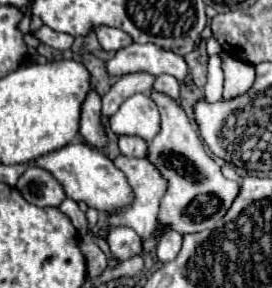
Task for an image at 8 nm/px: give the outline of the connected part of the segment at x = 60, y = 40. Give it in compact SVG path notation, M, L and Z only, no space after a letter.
M43 25L43 27L35 33L35 37L39 37L41 43L45 43L45 45L49 45L49 47L53 47L53 49L59 49L59 51L71 49L71 47L73 47L73 41L75 41L71 35L57 33L57 31L49 29L47 25Z

